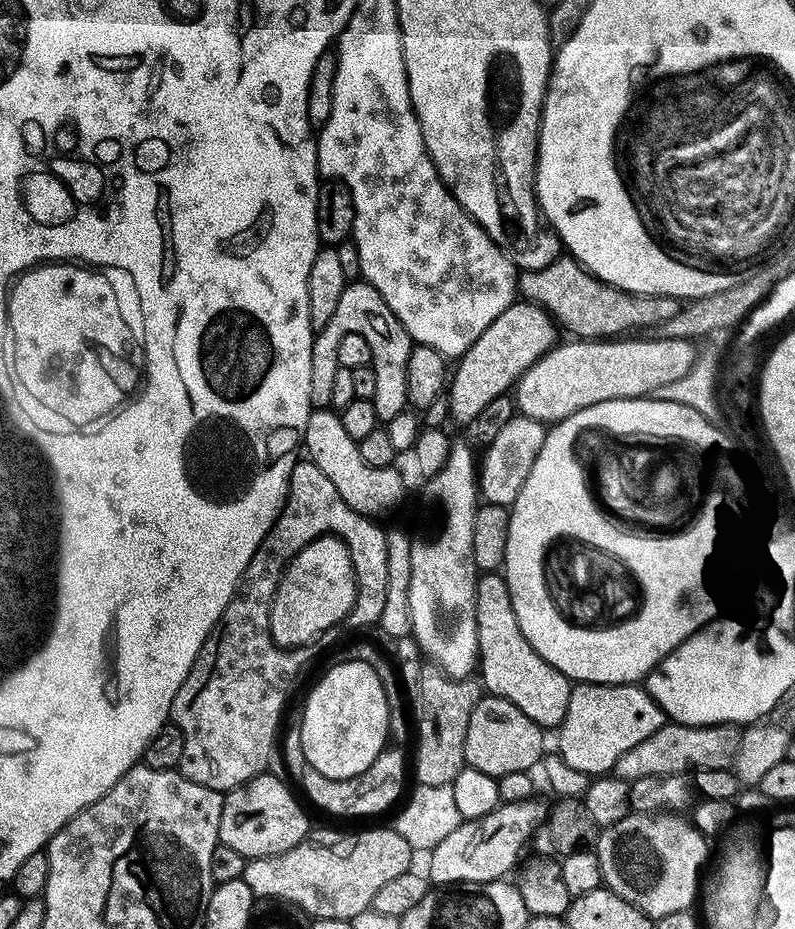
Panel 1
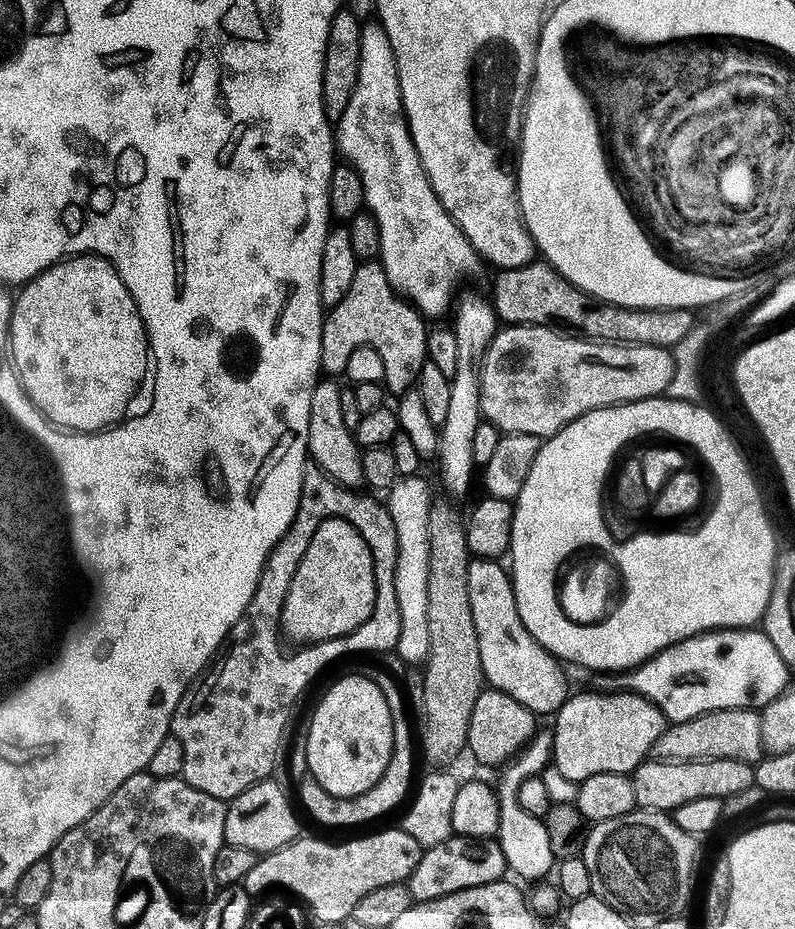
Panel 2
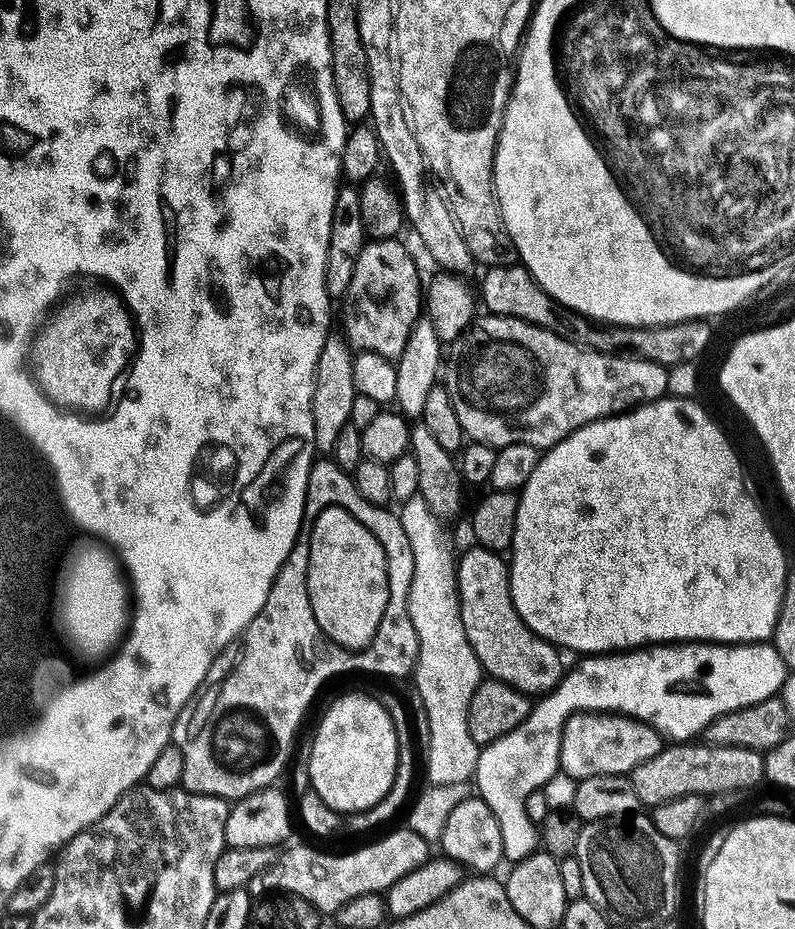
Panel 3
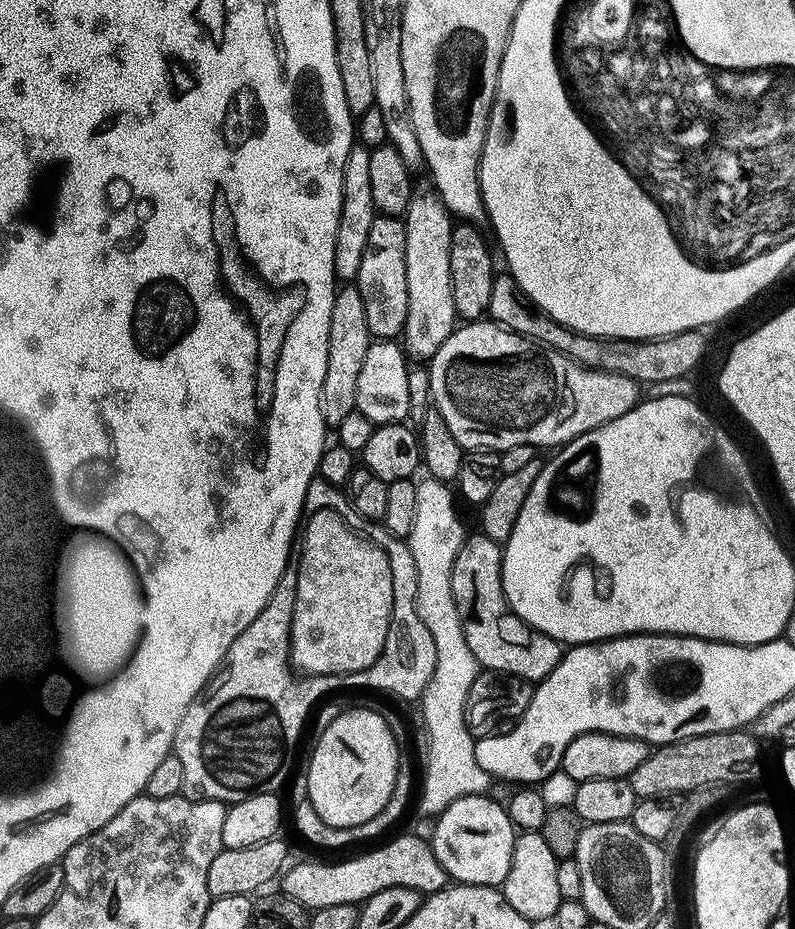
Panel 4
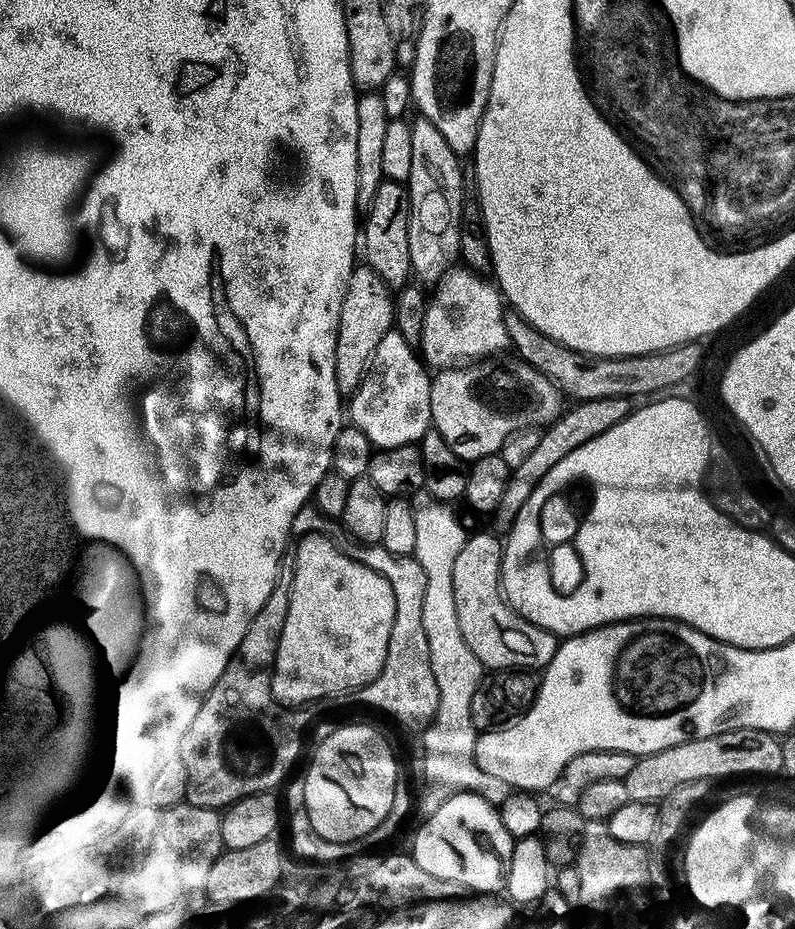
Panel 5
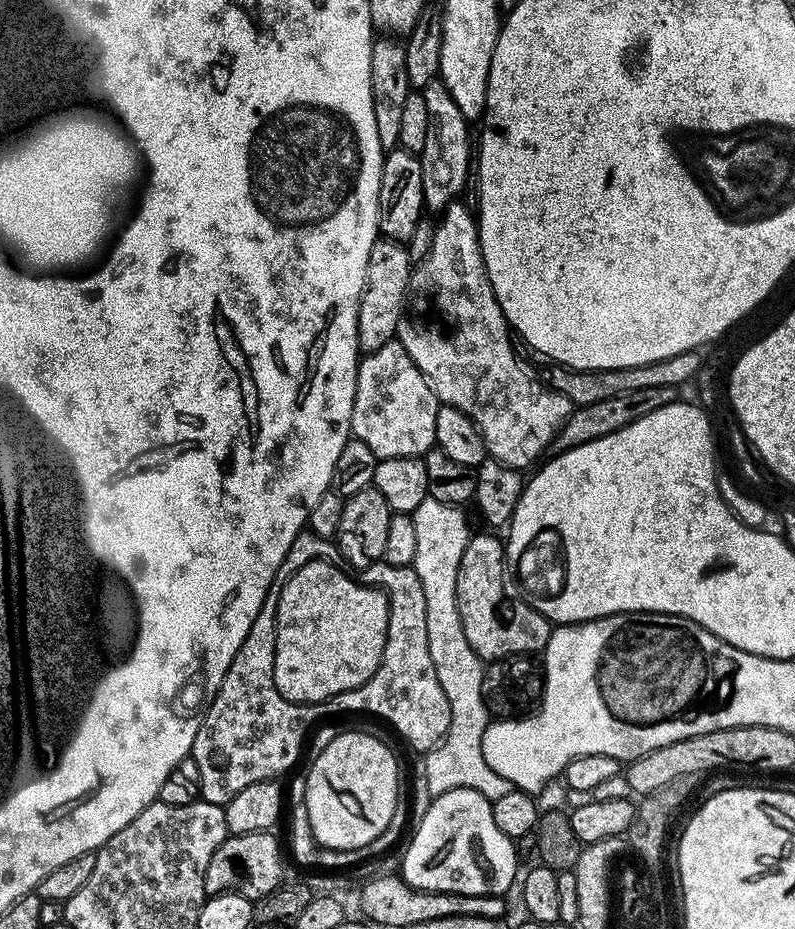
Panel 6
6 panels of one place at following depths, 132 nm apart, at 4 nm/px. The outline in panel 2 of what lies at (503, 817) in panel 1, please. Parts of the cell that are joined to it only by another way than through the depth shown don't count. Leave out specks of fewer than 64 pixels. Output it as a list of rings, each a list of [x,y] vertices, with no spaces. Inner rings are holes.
[[[455,834],[427,849],[421,855],[418,866],[408,875],[406,887],[413,901],[437,900],[474,886],[489,884],[505,875],[506,865],[499,844],[488,840],[471,840]]]

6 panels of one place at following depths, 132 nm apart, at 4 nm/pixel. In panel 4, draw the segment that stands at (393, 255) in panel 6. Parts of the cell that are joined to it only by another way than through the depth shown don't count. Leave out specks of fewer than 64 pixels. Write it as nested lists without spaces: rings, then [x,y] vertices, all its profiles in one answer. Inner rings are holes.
[[[348,282],[337,287],[334,298],[334,310],[330,310],[330,338],[328,339],[328,361],[326,362],[326,378],[322,378],[322,418],[329,429],[334,430],[346,418],[346,414],[356,411],[358,398],[358,374],[362,371],[362,361],[366,358],[366,350],[374,342],[370,326],[366,322],[366,306],[362,302],[362,294],[355,283]]]

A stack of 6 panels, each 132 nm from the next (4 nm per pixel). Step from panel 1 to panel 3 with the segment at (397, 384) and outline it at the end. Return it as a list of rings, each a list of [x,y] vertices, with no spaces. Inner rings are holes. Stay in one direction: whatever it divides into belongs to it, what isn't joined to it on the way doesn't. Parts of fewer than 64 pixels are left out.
[[[399,239],[368,240],[358,263],[354,278],[350,278],[344,304],[342,335],[353,349],[382,354],[382,358],[399,361],[406,350],[406,342],[422,316],[422,280],[416,273],[412,256],[400,245]]]

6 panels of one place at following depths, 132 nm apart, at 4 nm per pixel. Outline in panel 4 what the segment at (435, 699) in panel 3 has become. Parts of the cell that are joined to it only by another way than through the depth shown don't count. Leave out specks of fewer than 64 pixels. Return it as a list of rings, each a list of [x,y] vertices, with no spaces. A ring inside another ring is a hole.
[[[424,478],[417,483],[416,489],[418,510],[414,517],[414,530],[406,539],[414,554],[414,566],[418,566],[418,618],[422,618],[426,630],[430,630],[436,651],[434,674],[418,704],[424,711],[424,728],[428,731],[428,765],[424,768],[424,785],[418,788],[419,815],[434,818],[458,798],[485,795],[489,791],[490,777],[482,766],[478,766],[476,740],[468,732],[464,721],[466,694],[470,686],[474,686],[478,665],[474,654],[470,654],[470,646],[466,646],[464,624],[458,618],[452,571],[454,558],[458,558],[458,550],[465,542],[466,531],[456,513],[457,497],[445,481]]]

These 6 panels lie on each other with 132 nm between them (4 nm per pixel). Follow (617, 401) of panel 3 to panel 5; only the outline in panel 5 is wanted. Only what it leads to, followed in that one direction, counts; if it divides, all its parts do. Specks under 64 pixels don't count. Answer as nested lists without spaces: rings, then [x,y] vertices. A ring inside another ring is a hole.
[[[511,359],[505,364],[468,362],[437,371],[432,376],[432,428],[446,438],[446,446],[462,461],[497,455],[511,436],[521,430],[536,430],[551,424],[566,407],[565,397],[553,380],[523,360]]]

